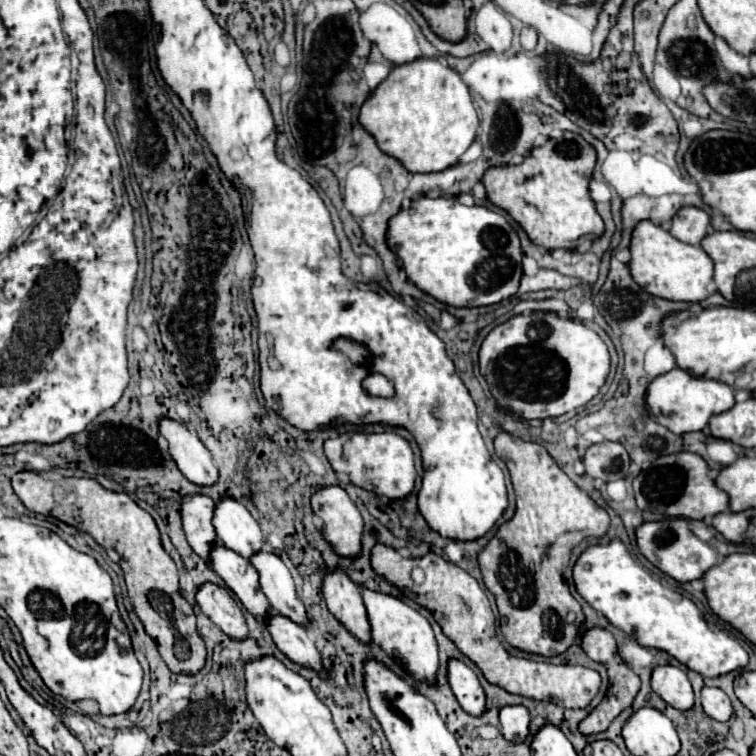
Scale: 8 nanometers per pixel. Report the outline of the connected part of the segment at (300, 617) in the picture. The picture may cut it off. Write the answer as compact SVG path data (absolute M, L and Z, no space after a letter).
M264 550L252 554L250 562L260 574L260 588L266 594L270 606L274 606L274 610L282 610L282 614L294 618L294 622L306 624L306 608L296 596L286 564L276 554Z

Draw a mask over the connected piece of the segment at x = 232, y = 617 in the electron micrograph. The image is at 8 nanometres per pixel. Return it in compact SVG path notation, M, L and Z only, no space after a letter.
M204 582L196 592L196 602L198 602L200 610L216 626L220 626L230 638L244 640L248 636L248 628L246 628L242 610L226 588L212 584L212 582Z

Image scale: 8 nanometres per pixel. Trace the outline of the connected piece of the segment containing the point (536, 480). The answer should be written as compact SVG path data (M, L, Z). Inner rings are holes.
M500 432L494 440L494 446L496 446L496 456L500 460L504 460L504 464L510 472L510 478L512 478L512 486L514 486L514 494L516 494L516 514L510 522L500 526L496 536L478 554L482 578L484 578L486 588L496 598L496 606L498 606L498 612L502 618L500 630L502 630L504 638L508 640L508 644L522 652L528 652L528 654L540 654L540 656L552 658L552 656L566 652L572 646L572 642L580 634L580 626L584 624L584 612L582 612L578 600L570 594L570 590L562 578L562 572L570 562L572 548L578 546L588 536L596 536L596 538L604 536L610 526L610 518L604 508L600 508L596 502L592 502L588 498L588 494L584 494L558 468L558 464L550 458L550 454L544 450L544 446L540 446L536 442L520 440L508 432Z

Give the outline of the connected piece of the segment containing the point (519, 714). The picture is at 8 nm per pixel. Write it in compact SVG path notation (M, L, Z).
M506 706L500 710L500 730L508 742L524 742L530 732L530 714L524 706Z

